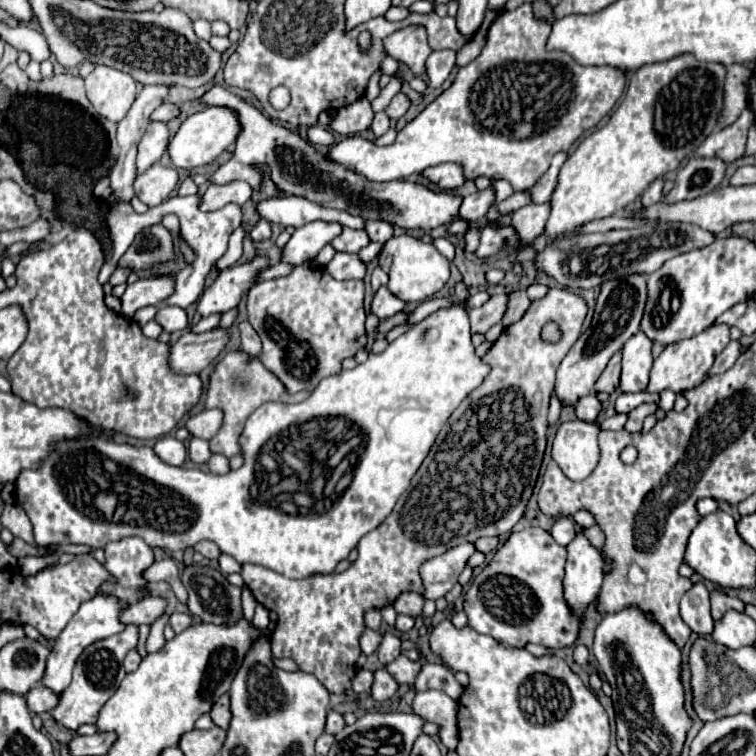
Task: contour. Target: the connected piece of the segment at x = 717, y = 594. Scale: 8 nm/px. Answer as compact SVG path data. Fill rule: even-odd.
M713 591L711 593L711 615L713 615L713 619L721 619L723 613L729 609L743 611L743 601L739 597L731 597L723 591Z

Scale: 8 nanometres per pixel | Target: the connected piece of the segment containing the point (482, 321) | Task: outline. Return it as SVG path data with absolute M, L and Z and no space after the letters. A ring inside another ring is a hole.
M493 295L485 305L469 309L471 333L487 333L489 327L501 323L505 305L507 305L507 295Z

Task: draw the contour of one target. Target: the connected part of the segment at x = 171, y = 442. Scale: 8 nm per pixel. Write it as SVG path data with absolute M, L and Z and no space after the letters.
M165 435L165 437L157 439L153 449L165 463L171 463L171 465L177 465L177 467L183 465L183 461L187 457L185 445L181 441L177 441L173 435Z

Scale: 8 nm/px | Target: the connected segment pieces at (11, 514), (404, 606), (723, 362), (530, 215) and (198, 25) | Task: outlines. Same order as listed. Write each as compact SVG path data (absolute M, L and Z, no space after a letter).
M7 503L5 509L3 509L3 515L1 515L1 523L3 523L3 527L11 529L11 533L13 533L15 537L23 539L23 541L29 543L29 545L35 545L31 523L29 523L25 511L23 511L19 505Z
M403 593L395 599L393 607L397 613L409 615L409 617L419 617L421 609L423 609L423 597L419 593Z
M731 341L725 349L723 349L723 353L715 359L715 363L713 363L713 367L711 367L711 375L717 375L717 373L723 373L723 371L727 371L735 361L737 361L737 357L741 355L741 343L739 341Z
M527 205L513 213L513 229L517 239L521 241L521 247L527 249L533 245L533 241L543 233L543 223L547 223L549 207L543 205Z
M197 19L197 21L193 21L193 29L195 29L199 39L205 39L205 41L211 39L211 25L209 25L209 21Z

